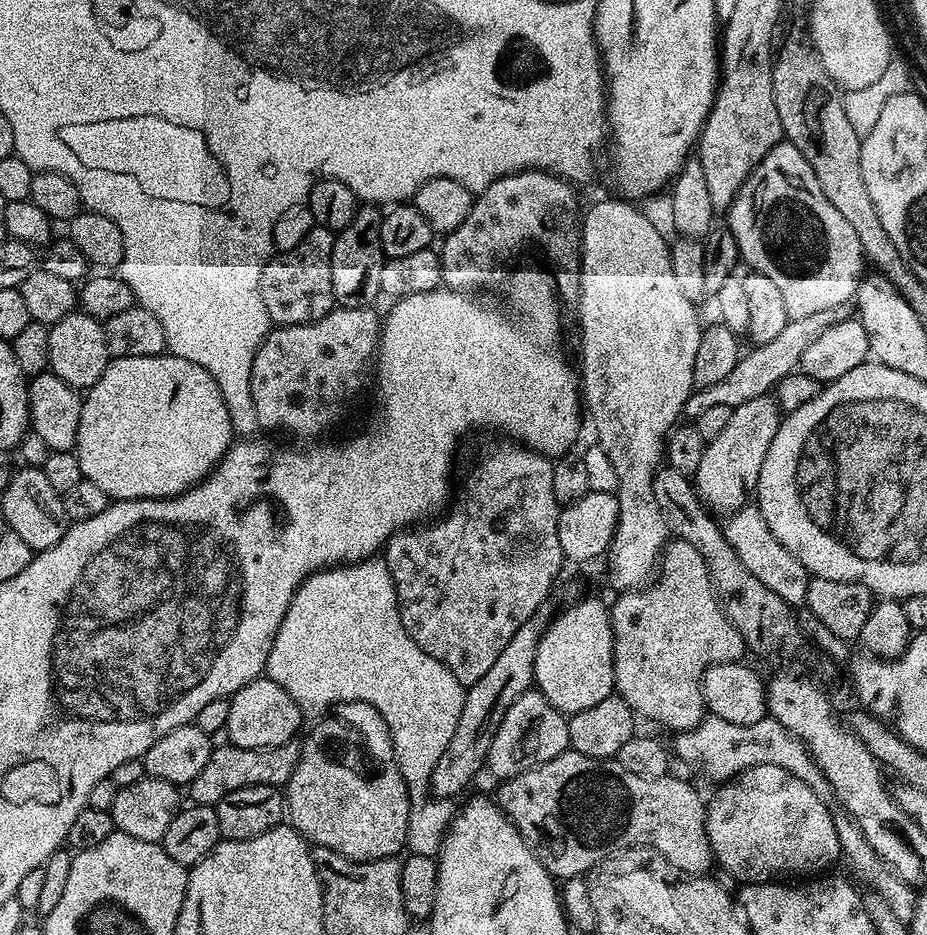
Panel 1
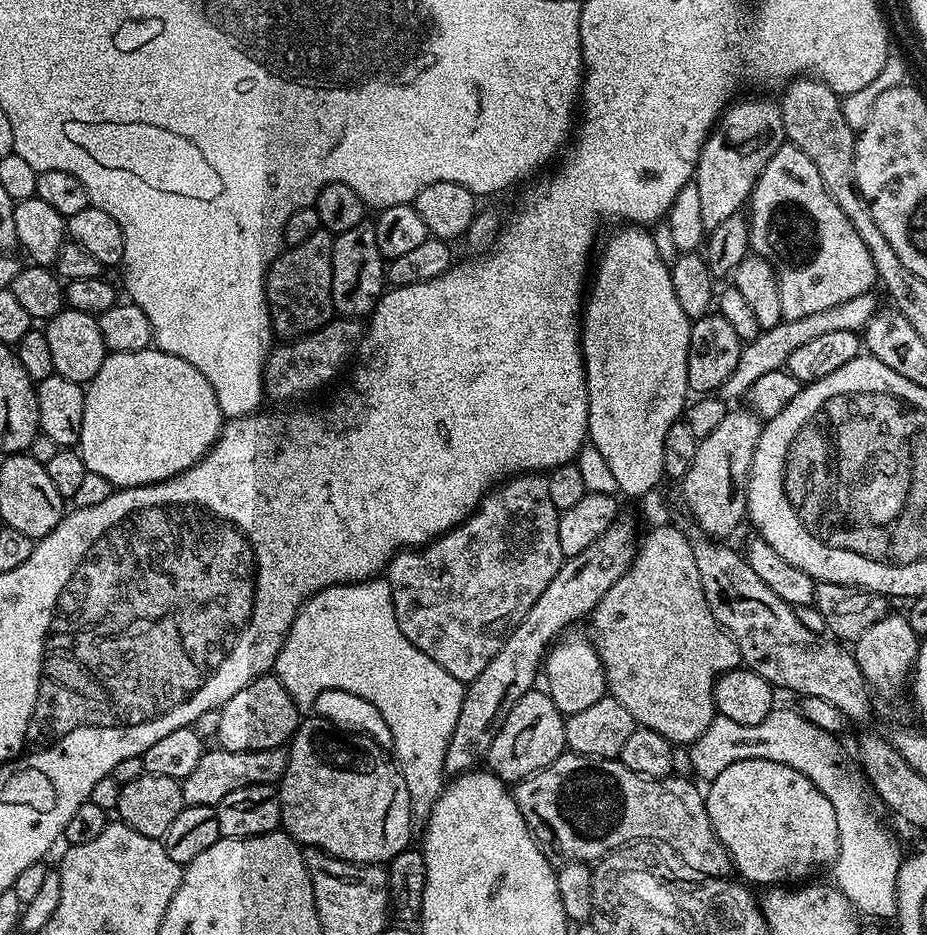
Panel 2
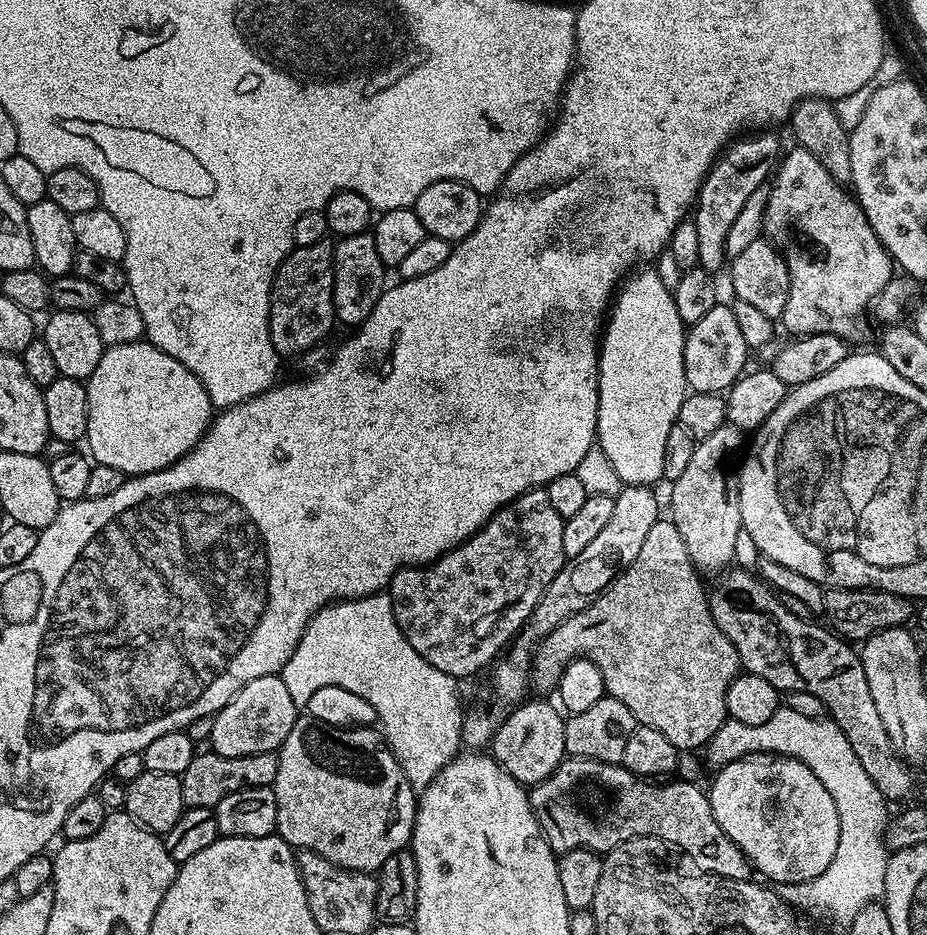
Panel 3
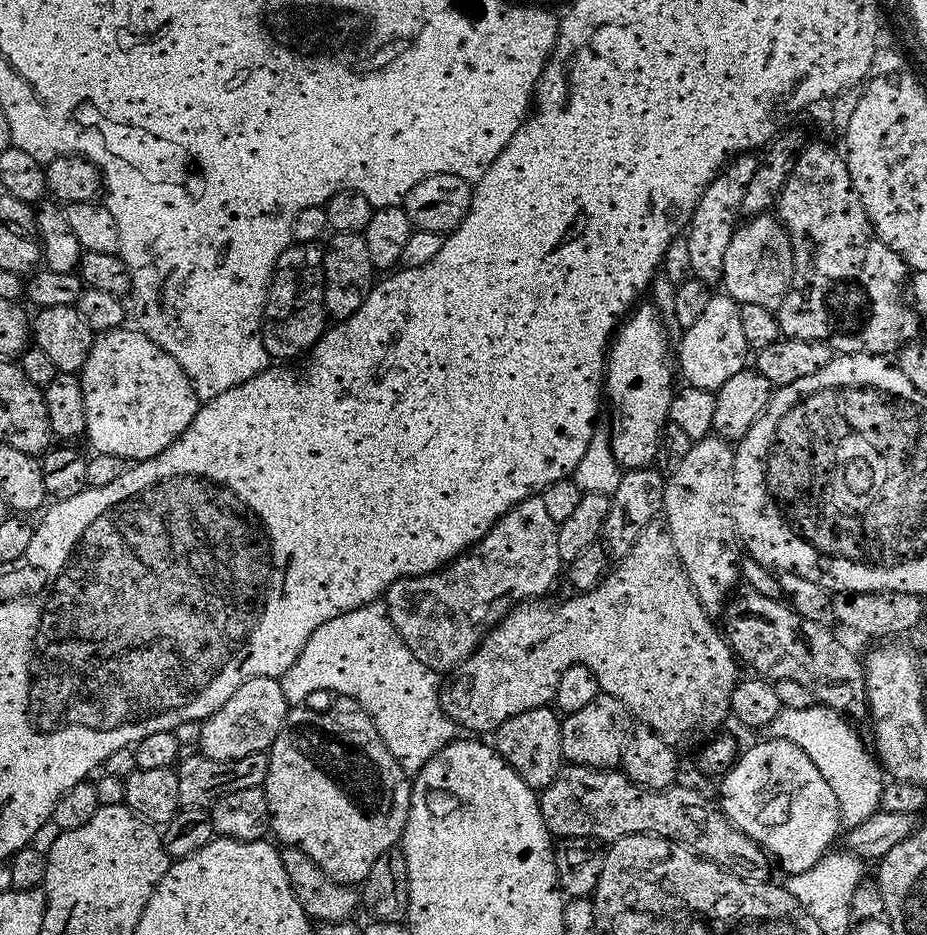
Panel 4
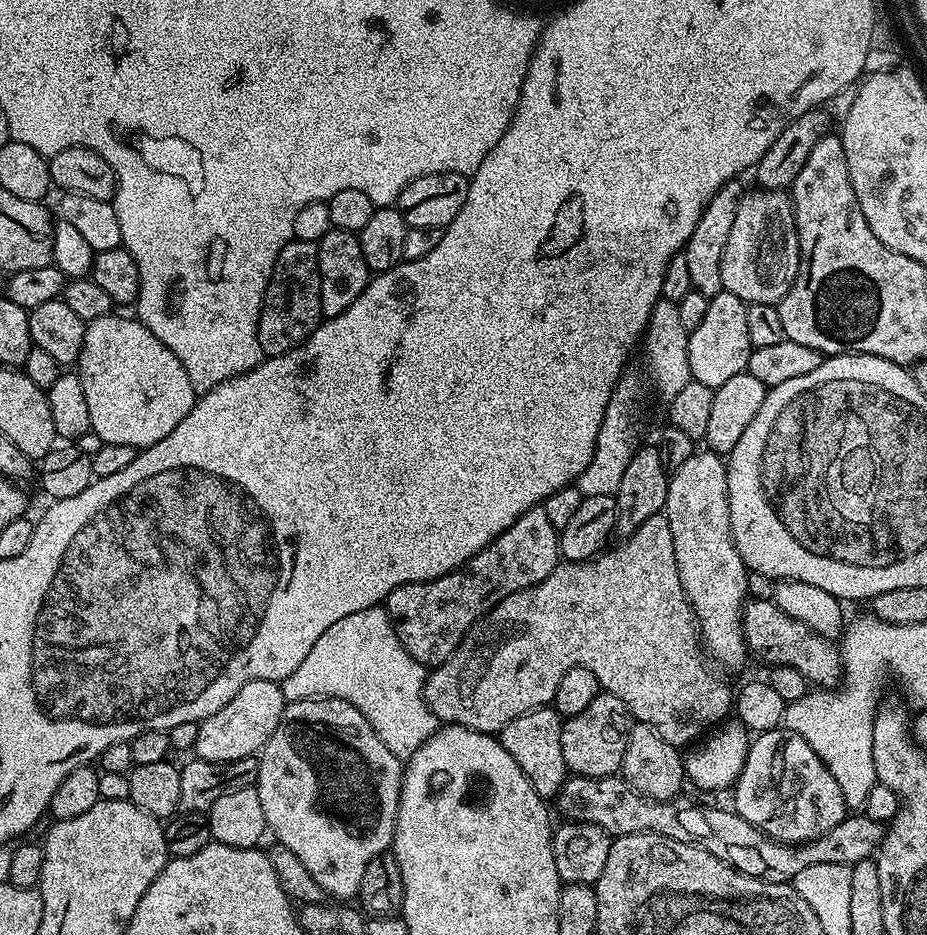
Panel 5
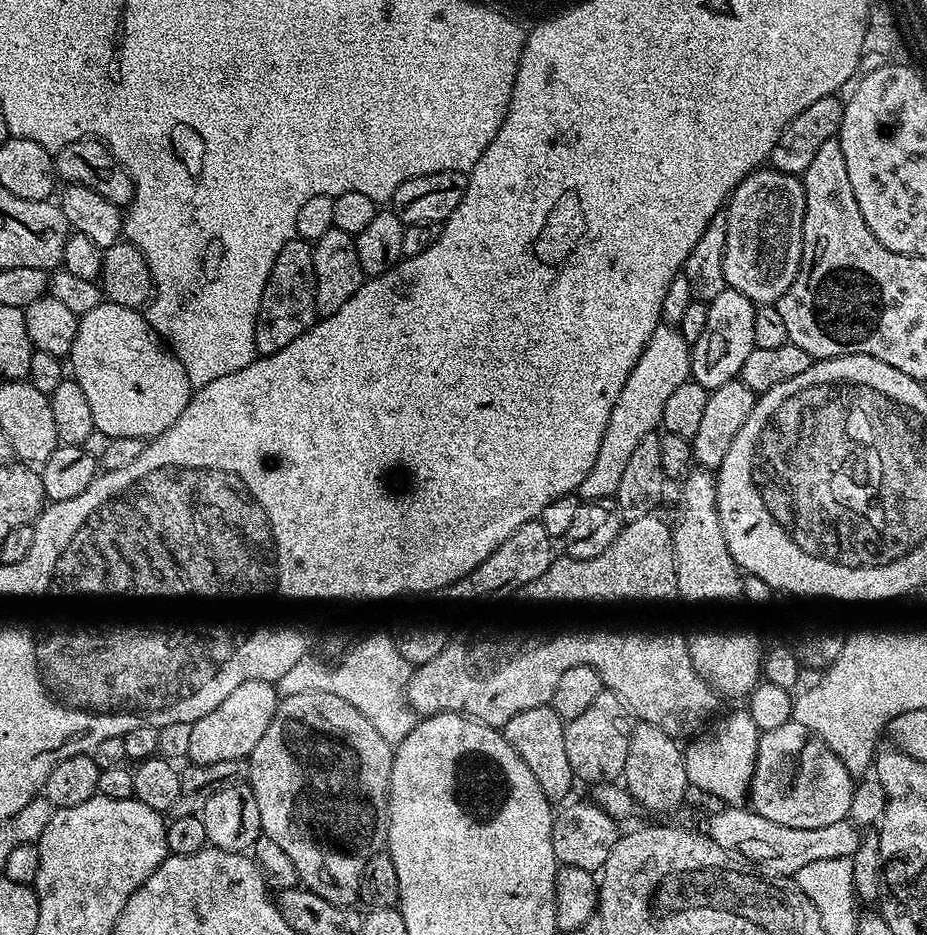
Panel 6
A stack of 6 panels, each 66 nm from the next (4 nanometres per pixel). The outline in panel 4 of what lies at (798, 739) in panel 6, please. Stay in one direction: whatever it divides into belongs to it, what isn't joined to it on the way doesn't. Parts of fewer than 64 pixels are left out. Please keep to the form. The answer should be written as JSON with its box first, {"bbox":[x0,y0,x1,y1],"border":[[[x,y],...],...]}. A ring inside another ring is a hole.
{"bbox":[718,737,842,876],"border":[[[776,737],[760,740],[748,749],[741,751],[727,769],[719,777],[720,801],[718,807],[732,827],[742,830],[753,842],[768,853],[773,861],[780,863],[780,868],[788,876],[797,876],[819,862],[833,847],[832,844],[842,832],[842,821],[838,810],[838,798],[834,798],[834,790],[826,782],[826,778],[818,771],[818,766],[806,758],[794,742],[786,742]]]}

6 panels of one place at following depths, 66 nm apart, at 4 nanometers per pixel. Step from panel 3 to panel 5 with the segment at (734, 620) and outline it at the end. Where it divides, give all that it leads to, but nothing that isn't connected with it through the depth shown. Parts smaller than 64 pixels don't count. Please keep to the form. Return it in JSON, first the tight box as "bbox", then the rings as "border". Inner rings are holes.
{"bbox":[742,599,844,690],"border":[[[749,599],[742,614],[742,630],[749,653],[765,660],[766,665],[793,667],[805,677],[809,685],[824,690],[835,689],[841,683],[844,670],[841,649],[825,636],[810,630],[810,626],[790,618],[790,614],[783,612],[772,600]]]}

